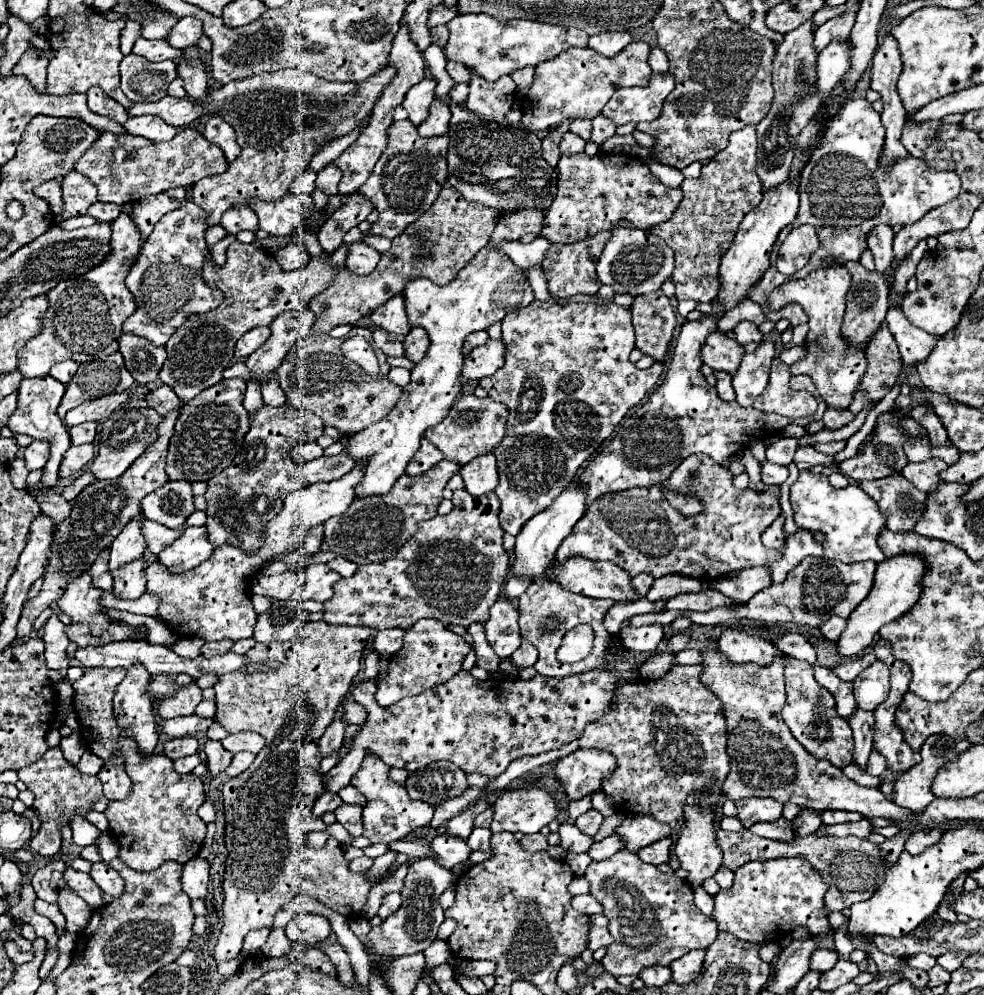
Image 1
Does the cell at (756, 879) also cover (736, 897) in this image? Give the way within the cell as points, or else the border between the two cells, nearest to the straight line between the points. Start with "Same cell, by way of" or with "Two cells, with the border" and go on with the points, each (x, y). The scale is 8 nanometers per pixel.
Same cell, by way of (747, 888)

